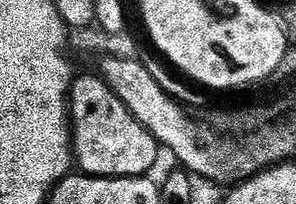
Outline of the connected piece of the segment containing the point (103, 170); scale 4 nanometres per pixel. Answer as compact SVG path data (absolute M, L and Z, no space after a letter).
M77 74L68 91L68 114L72 129L74 163L83 174L96 175L99 179L147 176L148 171L162 154L162 148L127 109L122 99L99 74Z

